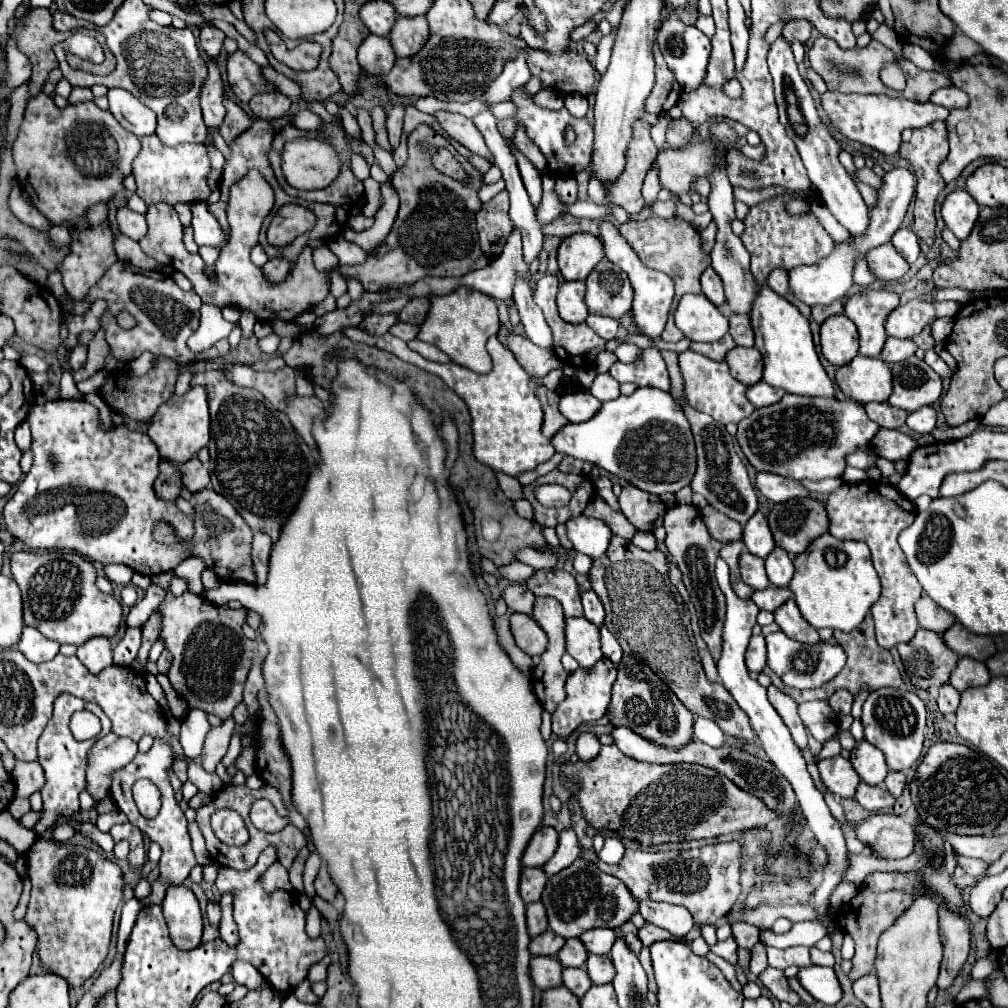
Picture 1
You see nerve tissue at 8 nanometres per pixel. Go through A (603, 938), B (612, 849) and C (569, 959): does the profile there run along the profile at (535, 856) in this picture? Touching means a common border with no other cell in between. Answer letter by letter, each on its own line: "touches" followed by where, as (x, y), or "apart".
A: apart
B: apart
C: apart

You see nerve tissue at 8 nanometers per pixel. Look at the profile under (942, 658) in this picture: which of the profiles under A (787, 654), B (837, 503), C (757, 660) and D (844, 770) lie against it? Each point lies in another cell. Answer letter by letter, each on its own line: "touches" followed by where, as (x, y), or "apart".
A: apart
B: touches (911, 639)
C: apart
D: apart

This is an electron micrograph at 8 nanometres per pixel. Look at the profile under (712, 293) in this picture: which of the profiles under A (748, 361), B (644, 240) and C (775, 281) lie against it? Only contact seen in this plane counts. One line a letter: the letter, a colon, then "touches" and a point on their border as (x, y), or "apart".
A: apart
B: touches (700, 278)
C: apart

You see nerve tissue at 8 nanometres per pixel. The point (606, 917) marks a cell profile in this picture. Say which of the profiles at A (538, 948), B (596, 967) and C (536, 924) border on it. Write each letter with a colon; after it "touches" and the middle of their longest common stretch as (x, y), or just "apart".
A: touches (557, 933)
B: apart
C: touches (546, 913)

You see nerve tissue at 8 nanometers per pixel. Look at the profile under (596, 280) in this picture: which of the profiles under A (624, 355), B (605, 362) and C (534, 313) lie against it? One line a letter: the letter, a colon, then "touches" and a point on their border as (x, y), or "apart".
A: apart
B: apart
C: apart

